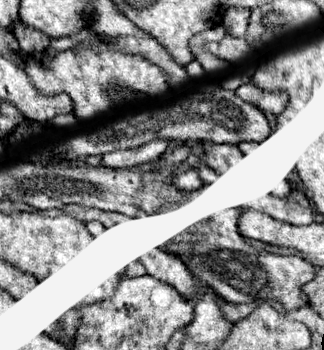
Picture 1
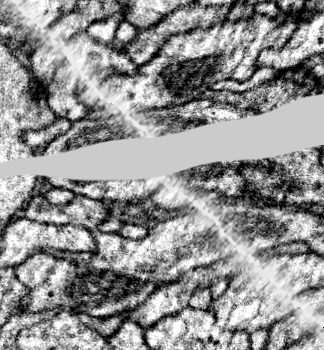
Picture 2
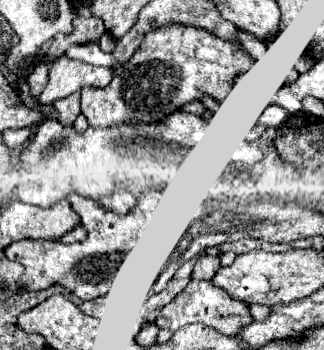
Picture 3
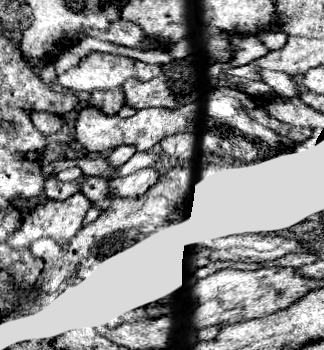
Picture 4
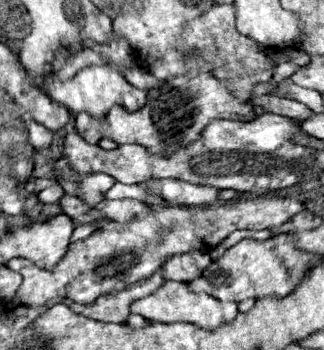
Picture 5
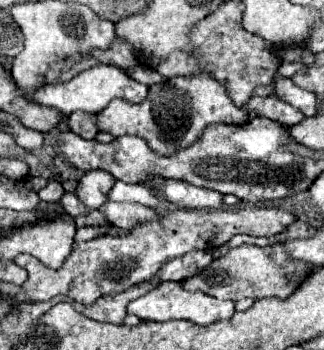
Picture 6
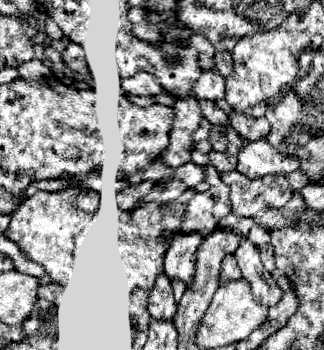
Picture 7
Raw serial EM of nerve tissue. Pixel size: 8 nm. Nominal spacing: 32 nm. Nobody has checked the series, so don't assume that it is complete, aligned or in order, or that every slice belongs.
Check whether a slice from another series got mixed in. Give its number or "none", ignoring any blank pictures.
7

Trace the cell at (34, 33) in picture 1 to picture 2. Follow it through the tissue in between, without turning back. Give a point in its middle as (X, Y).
(293, 2)

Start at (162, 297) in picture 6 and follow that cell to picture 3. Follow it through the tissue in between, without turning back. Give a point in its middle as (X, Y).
(198, 302)

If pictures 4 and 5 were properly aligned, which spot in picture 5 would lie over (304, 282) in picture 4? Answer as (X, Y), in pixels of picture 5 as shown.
(310, 257)

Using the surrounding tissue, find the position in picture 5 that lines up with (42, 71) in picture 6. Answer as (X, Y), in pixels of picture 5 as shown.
(49, 59)

